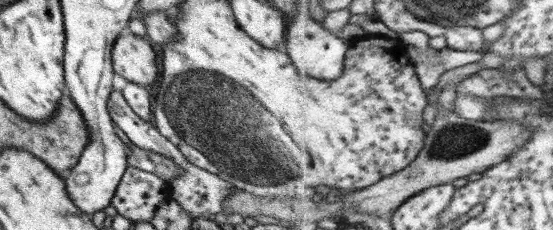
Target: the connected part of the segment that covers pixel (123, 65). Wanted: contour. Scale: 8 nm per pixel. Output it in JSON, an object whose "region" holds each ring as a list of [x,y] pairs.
{"region":[[[127,31],[115,38],[110,59],[112,70],[128,82],[144,87],[157,77],[155,51],[146,40]]]}

